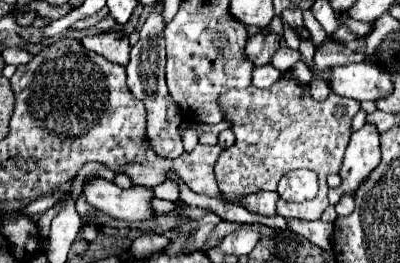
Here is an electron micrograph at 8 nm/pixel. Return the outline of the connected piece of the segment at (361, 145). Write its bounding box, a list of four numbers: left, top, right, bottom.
[329,124,379,204]

